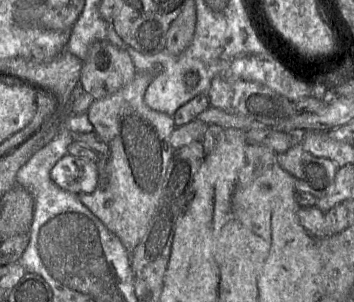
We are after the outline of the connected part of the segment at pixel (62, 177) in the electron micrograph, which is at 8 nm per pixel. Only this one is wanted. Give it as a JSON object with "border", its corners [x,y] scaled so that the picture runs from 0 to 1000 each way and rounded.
{"border":[[[189,507],[144,560],[141,589],[178,629],[251,642],[274,616],[274,540]]]}

